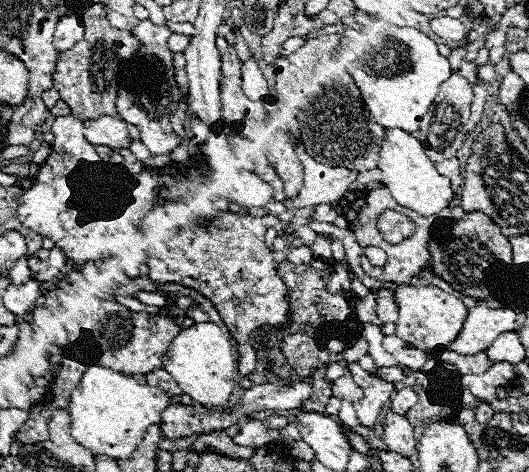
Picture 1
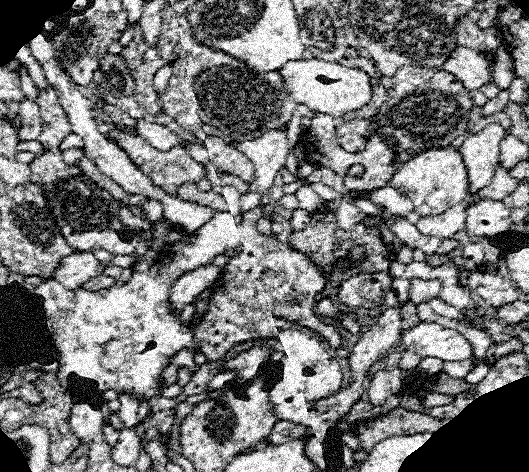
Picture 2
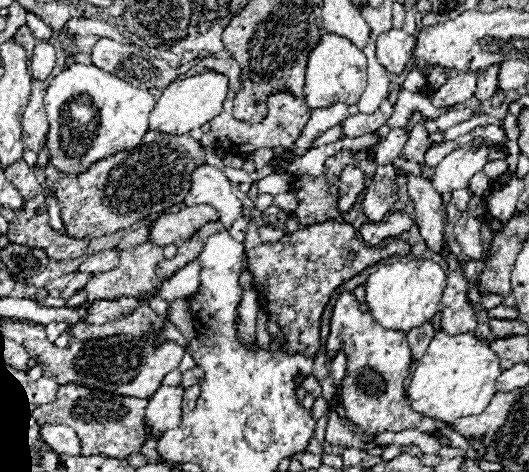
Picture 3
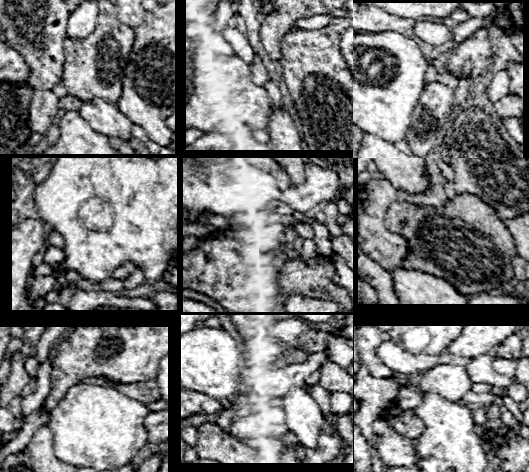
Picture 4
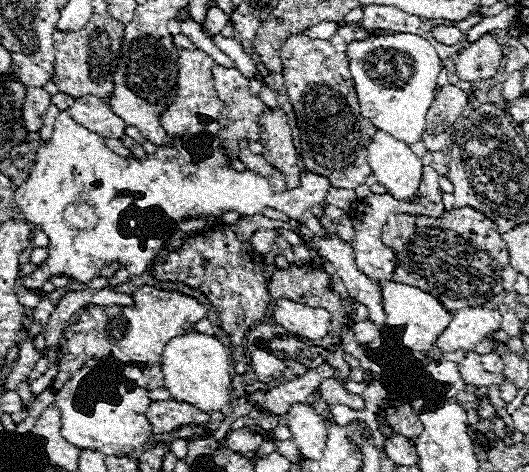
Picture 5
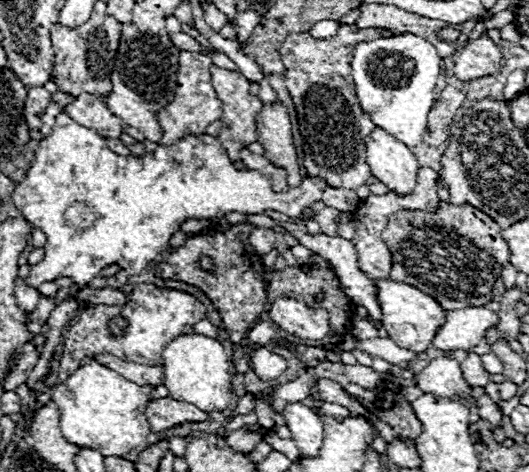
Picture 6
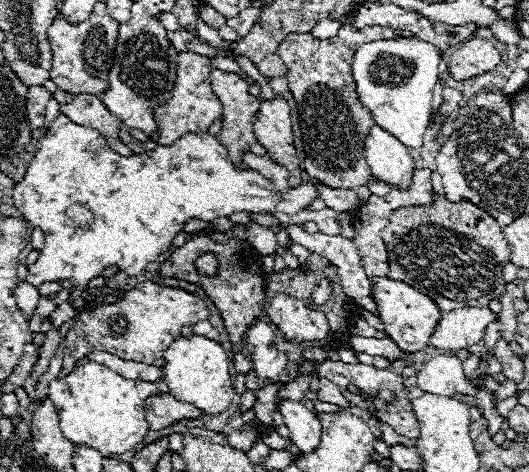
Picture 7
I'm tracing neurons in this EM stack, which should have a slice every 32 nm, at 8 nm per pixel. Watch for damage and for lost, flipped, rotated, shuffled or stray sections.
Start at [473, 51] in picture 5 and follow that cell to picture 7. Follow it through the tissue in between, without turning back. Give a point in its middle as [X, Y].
[478, 57]

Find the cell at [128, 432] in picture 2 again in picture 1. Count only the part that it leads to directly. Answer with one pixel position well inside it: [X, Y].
[17, 299]

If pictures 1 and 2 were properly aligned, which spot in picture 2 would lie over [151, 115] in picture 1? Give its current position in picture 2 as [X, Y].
[103, 227]

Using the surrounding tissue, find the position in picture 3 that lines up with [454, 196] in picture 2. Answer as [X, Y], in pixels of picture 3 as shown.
[360, 62]

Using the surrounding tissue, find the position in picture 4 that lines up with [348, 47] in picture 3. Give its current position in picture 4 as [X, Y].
[452, 338]

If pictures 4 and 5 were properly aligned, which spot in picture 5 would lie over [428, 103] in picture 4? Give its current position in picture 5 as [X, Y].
[442, 104]

